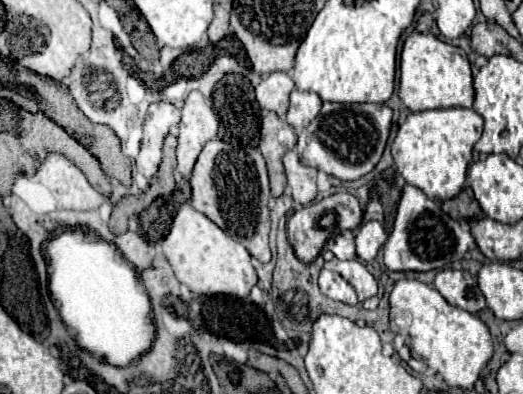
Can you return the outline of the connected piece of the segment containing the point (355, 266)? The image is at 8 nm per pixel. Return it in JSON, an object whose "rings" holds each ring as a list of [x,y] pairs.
{"rings":[[[333,258],[331,262],[325,262],[327,270],[337,270],[357,292],[359,302],[365,302],[367,298],[377,296],[377,280],[373,278],[373,274],[367,270],[365,264],[361,264],[359,260],[351,258],[351,260],[337,260]]]}

